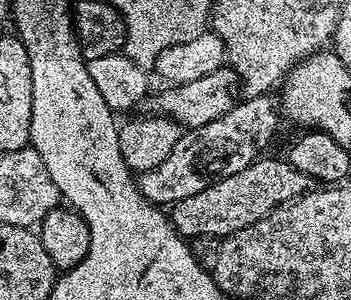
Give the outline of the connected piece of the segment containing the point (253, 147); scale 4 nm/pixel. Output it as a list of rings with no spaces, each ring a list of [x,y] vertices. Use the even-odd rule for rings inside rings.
[[[263,93],[237,100],[236,106],[226,111],[222,119],[214,119],[214,123],[206,123],[206,127],[184,129],[178,143],[174,143],[174,151],[170,151],[170,155],[166,155],[158,167],[136,177],[140,194],[157,207],[171,207],[190,195],[198,195],[198,191],[202,191],[206,184],[206,178],[200,174],[200,160],[211,153],[224,153],[223,175],[234,175],[250,167],[264,151],[260,149],[266,148],[276,133],[276,113],[278,117],[277,98]]]

